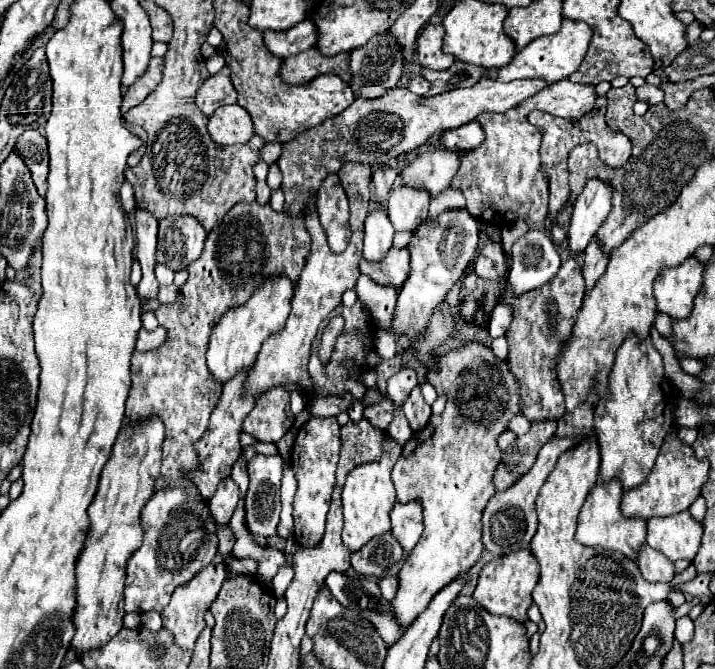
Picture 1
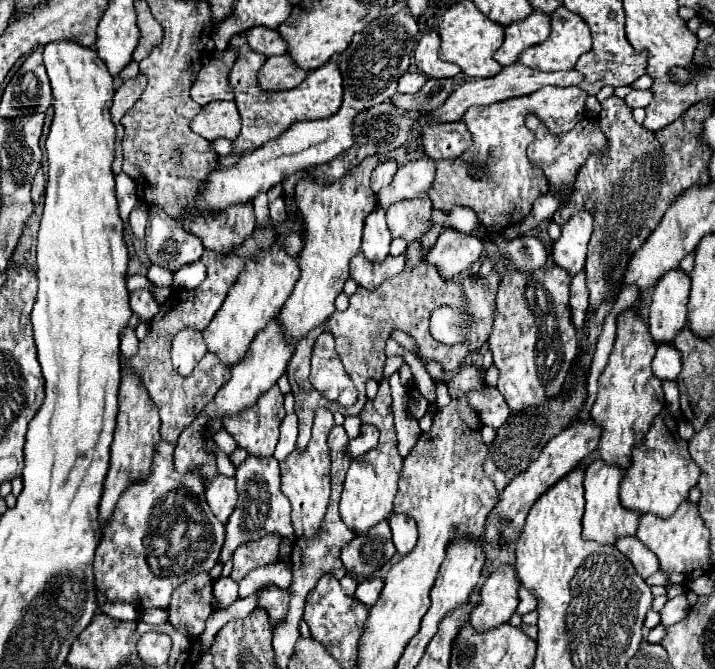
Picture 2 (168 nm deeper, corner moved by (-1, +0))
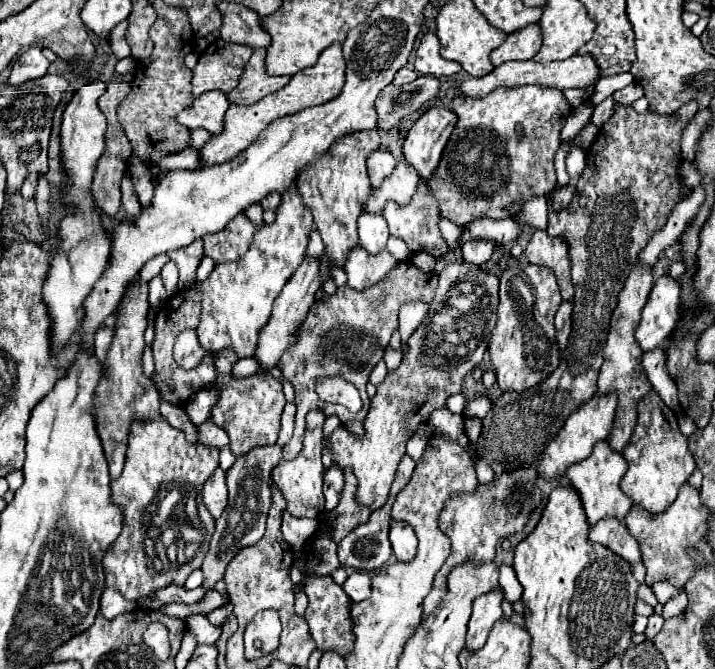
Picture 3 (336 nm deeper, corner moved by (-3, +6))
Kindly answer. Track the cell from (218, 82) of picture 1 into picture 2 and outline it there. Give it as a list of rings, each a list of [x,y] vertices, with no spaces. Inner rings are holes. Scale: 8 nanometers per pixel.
[[[227,48],[223,52],[213,52],[211,62],[203,66],[191,88],[191,98],[199,106],[207,106],[215,100],[233,100],[233,88],[229,84],[229,70],[237,58],[237,52]]]

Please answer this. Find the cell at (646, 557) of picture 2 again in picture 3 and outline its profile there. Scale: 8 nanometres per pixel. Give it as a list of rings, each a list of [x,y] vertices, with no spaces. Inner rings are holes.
[[[603,518],[595,526],[589,526],[587,540],[591,544],[601,544],[609,548],[613,554],[625,558],[627,562],[641,562],[639,558],[639,544],[631,538],[629,530],[623,526],[621,520]]]

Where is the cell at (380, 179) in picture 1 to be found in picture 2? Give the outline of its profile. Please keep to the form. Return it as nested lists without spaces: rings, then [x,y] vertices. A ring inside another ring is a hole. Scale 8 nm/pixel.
[[[387,160],[387,162],[379,164],[379,166],[373,170],[373,176],[371,176],[371,188],[373,188],[373,192],[377,194],[383,186],[391,184],[395,172],[397,172],[397,162],[395,162],[395,160]]]

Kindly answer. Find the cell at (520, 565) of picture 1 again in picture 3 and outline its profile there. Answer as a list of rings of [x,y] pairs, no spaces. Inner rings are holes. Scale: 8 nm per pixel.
[[[501,588],[489,592],[489,594],[483,594],[483,596],[479,596],[479,598],[473,600],[473,614],[471,614],[471,620],[469,620],[467,642],[465,642],[465,648],[469,652],[481,650],[481,646],[487,640],[487,634],[489,634],[491,626],[499,618],[503,618],[501,600],[503,600]]]

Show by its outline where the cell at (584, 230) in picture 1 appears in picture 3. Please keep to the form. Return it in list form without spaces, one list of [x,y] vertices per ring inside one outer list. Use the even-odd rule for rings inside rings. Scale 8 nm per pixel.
[[[535,230],[525,248],[525,258],[529,260],[529,264],[547,266],[555,272],[563,302],[569,302],[573,298],[569,266],[571,262],[567,258],[567,244],[561,238],[551,238],[545,234],[545,230]]]

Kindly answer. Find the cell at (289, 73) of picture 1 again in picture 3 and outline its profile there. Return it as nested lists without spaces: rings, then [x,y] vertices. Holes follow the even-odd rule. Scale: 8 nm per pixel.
[[[255,48],[251,60],[243,66],[239,84],[227,94],[229,104],[255,104],[257,100],[277,92],[289,82],[289,76],[269,76],[263,72],[263,58],[265,48]]]

